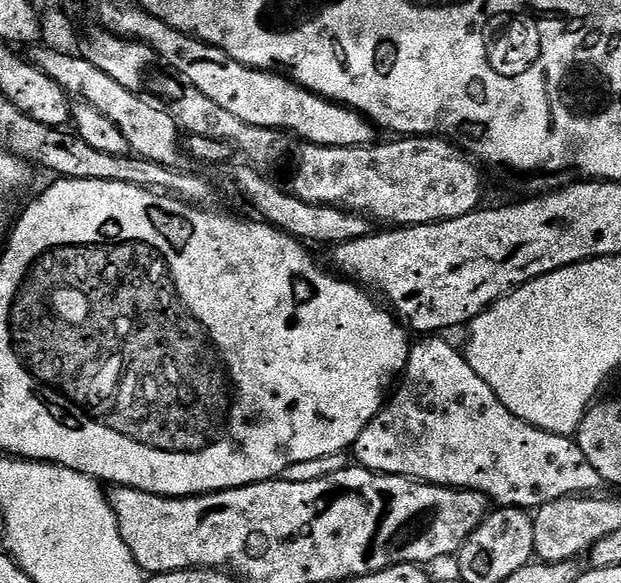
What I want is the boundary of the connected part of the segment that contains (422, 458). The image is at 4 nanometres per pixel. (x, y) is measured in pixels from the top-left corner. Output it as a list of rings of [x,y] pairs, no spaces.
[[[420,338],[417,340],[420,341],[417,344],[415,341],[409,347],[408,365],[405,366],[402,379],[399,381],[399,384],[401,383],[400,389],[398,389],[398,384],[395,391],[391,393],[390,399],[380,409],[380,413],[366,425],[362,434],[358,434],[354,445],[354,453],[356,452],[355,463],[359,467],[368,468],[372,472],[379,472],[381,476],[406,476],[409,480],[437,484],[443,488],[462,488],[465,492],[480,492],[481,495],[487,496],[493,505],[501,508],[523,508],[525,510],[541,508],[546,506],[546,502],[554,502],[558,498],[596,494],[605,487],[602,474],[598,474],[598,470],[594,470],[594,466],[590,466],[586,454],[582,454],[582,450],[577,446],[572,436],[559,436],[553,432],[547,432],[530,422],[522,422],[522,418],[510,414],[510,410],[506,410],[506,406],[502,406],[502,402],[498,402],[494,390],[490,390],[490,386],[486,386],[486,382],[482,382],[482,378],[478,378],[478,374],[474,374],[467,355],[461,349],[459,352],[454,345],[447,344],[444,338]]]

